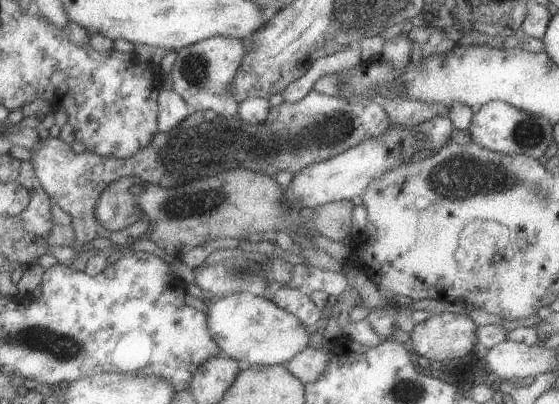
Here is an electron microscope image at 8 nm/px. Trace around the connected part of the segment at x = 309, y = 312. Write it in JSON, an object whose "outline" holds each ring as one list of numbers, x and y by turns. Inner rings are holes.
{"outline":[[290,286,279,287,276,297,273,299,283,307,294,313,304,321,304,325,312,327,317,326,318,321,322,319,322,310,314,303,314,299,300,288]]}

